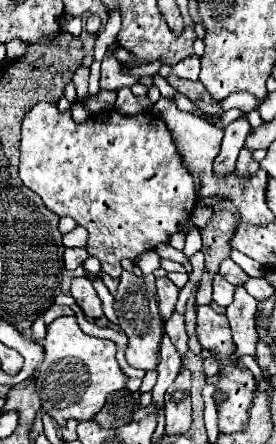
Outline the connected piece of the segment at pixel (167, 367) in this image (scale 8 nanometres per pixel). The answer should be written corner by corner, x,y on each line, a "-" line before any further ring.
162,338
162,348
160,348
160,364
158,364
158,382
154,386
154,402
156,406
164,406
164,392
168,390
168,386
174,382
174,378
178,376
182,362
178,352
174,350
170,338

